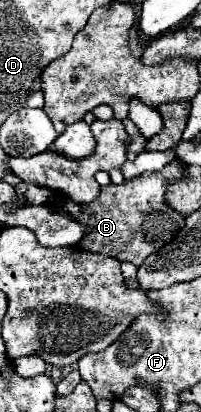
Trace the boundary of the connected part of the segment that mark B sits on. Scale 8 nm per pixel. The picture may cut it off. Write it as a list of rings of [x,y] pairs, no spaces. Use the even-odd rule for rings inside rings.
[[[173,160],[159,172],[143,172],[119,186],[109,184],[101,188],[99,196],[93,202],[83,204],[81,214],[77,216],[77,222],[85,226],[85,236],[79,242],[83,250],[141,266],[149,254],[161,250],[185,226],[185,214],[171,210],[165,202],[167,186],[183,176],[185,166],[179,160]]]

